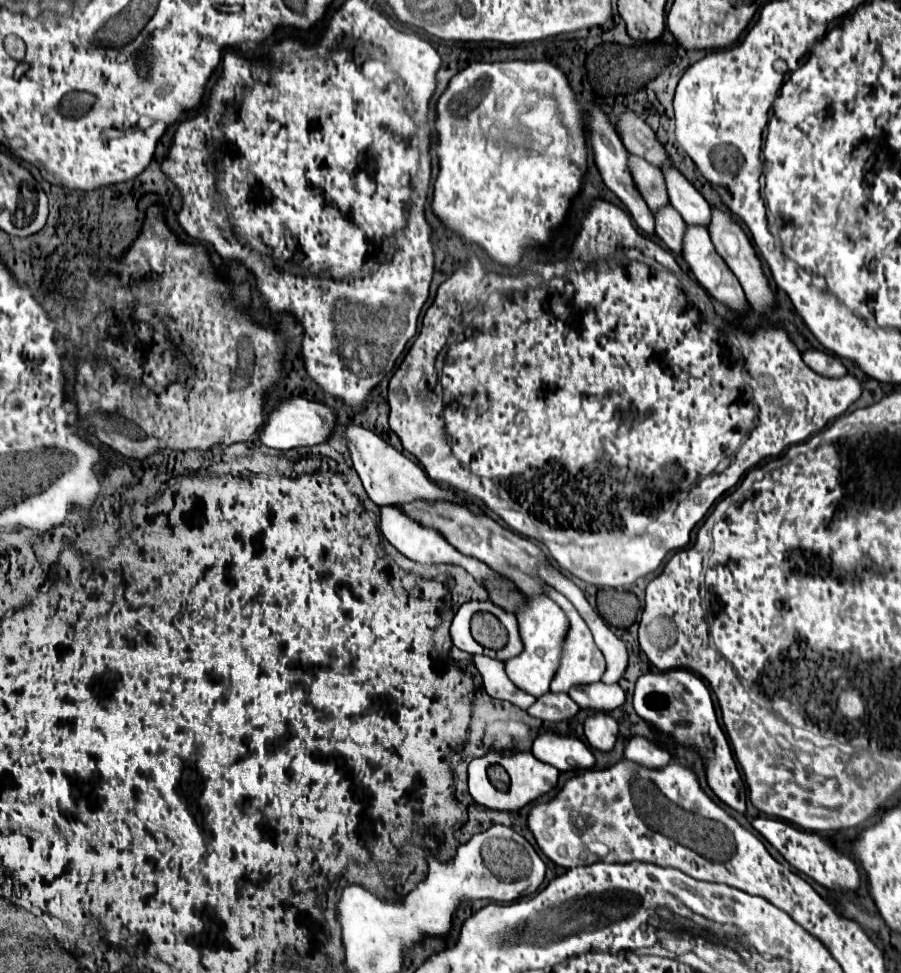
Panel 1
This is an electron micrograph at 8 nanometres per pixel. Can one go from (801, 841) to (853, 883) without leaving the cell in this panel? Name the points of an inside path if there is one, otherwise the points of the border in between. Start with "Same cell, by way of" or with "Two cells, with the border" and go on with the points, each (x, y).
Same cell, by way of (827, 852), (836, 872)

